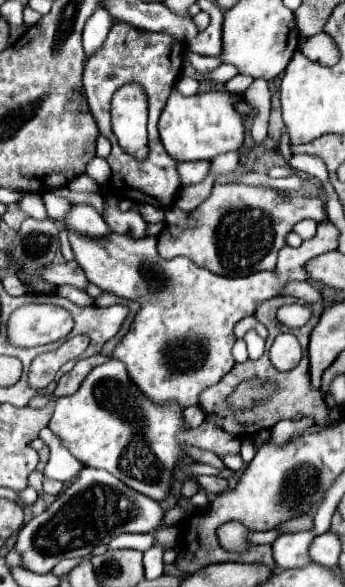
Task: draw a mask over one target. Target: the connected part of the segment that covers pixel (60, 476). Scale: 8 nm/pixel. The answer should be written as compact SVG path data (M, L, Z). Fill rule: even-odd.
M44 428L40 432L40 438L50 448L50 460L48 460L46 468L42 470L44 478L52 478L52 480L60 480L60 482L70 482L72 478L76 478L78 476L78 468L82 464L62 446L60 436L56 436L54 432Z

